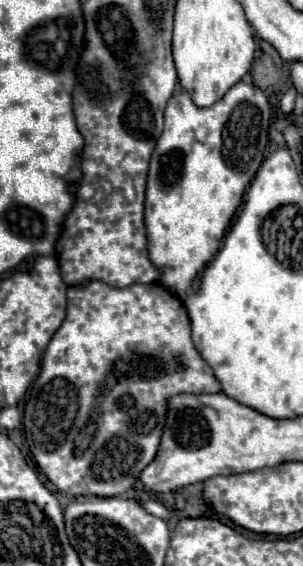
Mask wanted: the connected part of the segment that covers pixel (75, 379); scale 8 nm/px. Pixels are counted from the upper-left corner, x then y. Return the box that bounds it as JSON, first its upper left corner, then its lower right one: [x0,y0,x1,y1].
[25,281,221,497]

